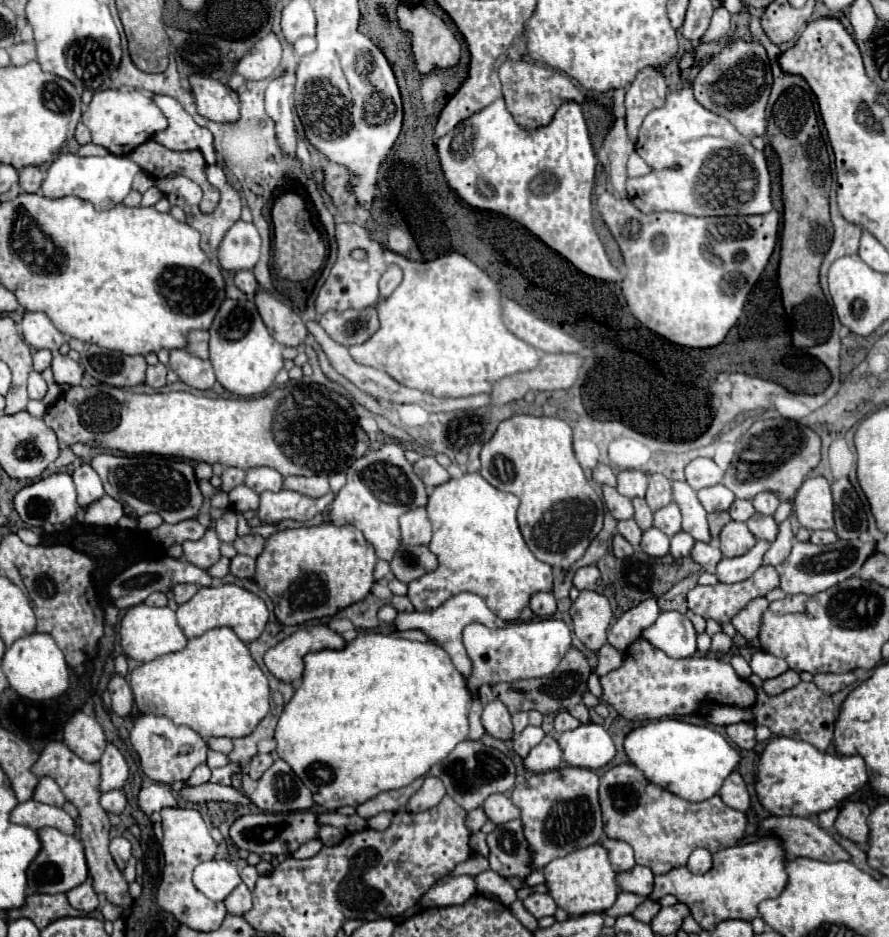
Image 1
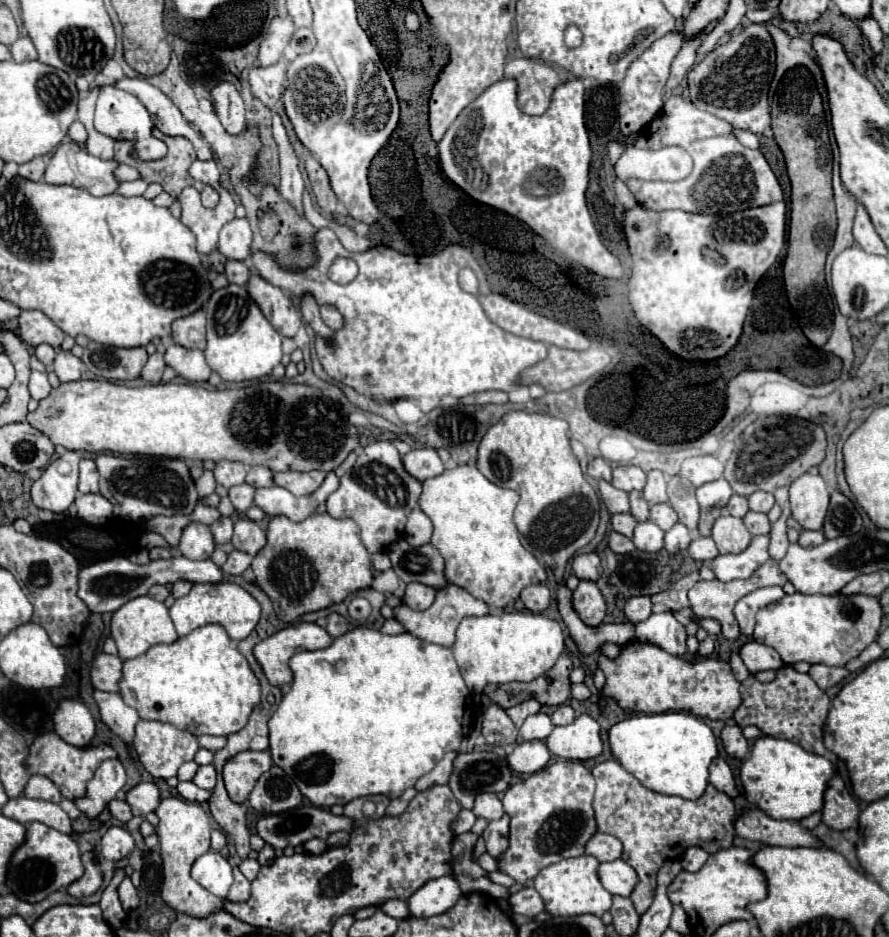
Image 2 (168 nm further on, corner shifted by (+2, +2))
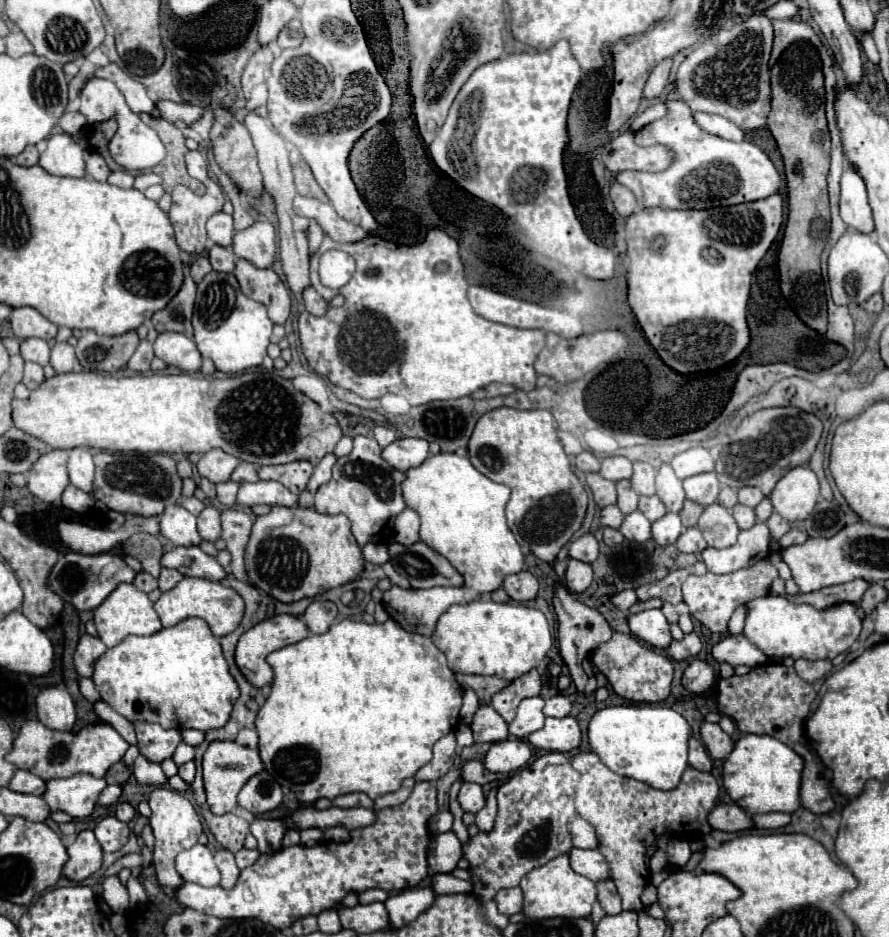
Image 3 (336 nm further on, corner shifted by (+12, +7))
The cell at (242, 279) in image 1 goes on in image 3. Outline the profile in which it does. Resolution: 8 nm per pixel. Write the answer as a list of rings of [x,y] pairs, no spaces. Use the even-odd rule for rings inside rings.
[[[212,246],[210,248],[210,264],[216,272],[232,272],[236,266],[236,256],[230,248],[222,248],[222,246]]]

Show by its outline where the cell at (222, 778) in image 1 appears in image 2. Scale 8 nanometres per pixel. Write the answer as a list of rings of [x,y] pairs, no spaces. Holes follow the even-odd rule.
[[[212,765],[198,767],[192,783],[196,783],[202,789],[214,789],[214,785],[216,785],[216,771],[214,771],[214,767]]]

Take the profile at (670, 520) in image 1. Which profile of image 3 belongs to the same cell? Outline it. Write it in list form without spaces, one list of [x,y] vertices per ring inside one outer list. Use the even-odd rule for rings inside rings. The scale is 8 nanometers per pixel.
[[[642,496],[640,498],[640,504],[638,504],[638,510],[650,520],[650,522],[656,522],[658,518],[662,518],[666,514],[666,506],[660,502],[658,496]]]

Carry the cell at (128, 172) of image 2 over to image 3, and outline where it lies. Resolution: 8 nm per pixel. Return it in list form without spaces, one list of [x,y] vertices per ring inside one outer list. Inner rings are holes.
[[[86,152],[84,154],[84,160],[86,160],[86,172],[94,180],[98,180],[98,182],[106,182],[106,178],[110,174],[110,168],[106,166],[104,158],[100,154],[96,154],[96,152]]]

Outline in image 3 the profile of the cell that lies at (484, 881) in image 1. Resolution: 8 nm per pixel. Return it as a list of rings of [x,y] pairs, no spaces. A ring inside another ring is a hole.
[[[444,832],[430,838],[428,845],[428,874],[430,878],[436,874],[450,874],[456,870],[460,858],[462,858],[462,844],[456,838],[456,834]]]

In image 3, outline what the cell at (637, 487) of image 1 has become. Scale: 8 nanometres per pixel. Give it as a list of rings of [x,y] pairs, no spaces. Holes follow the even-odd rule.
[[[610,456],[602,460],[602,468],[600,468],[600,476],[612,482],[618,480],[628,480],[632,476],[632,462],[624,456]]]

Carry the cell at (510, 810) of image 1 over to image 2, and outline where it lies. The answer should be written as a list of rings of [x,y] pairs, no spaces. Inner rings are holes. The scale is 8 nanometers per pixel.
[[[482,793],[476,797],[474,801],[474,815],[476,817],[484,817],[488,821],[492,819],[500,819],[504,815],[504,807],[502,807],[502,801],[498,799],[496,793]]]

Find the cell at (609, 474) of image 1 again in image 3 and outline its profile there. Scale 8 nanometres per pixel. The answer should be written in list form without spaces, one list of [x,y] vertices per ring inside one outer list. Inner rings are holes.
[[[584,450],[576,456],[576,468],[582,472],[598,472],[600,470],[600,458],[596,454]]]

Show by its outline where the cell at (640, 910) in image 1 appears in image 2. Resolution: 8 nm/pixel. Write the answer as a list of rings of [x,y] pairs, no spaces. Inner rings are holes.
[[[602,761],[592,767],[592,775],[596,779],[596,795],[594,795],[594,813],[598,831],[614,835],[622,841],[624,851],[622,859],[638,871],[638,885],[634,887],[630,899],[636,911],[642,915],[654,901],[656,891],[656,873],[664,861],[676,857],[678,859],[686,851],[686,847],[696,845],[708,853],[716,853],[720,849],[728,849],[734,839],[734,803],[732,797],[706,787],[704,795],[696,801],[688,801],[682,797],[660,795],[630,775],[618,761]]]

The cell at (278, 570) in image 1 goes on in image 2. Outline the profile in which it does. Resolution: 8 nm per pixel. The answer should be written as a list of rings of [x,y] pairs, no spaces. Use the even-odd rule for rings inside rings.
[[[314,513],[294,523],[278,515],[270,519],[266,537],[266,545],[252,561],[252,571],[258,587],[272,599],[278,607],[278,617],[286,623],[304,613],[340,603],[350,593],[370,587],[374,579],[370,553],[362,545],[358,525],[352,519],[334,519],[328,513]],[[298,555],[310,561],[298,561]]]

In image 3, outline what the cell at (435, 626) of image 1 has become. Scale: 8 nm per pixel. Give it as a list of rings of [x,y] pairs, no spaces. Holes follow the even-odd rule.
[[[392,586],[388,592],[384,592],[382,600],[386,612],[392,620],[396,620],[406,632],[420,632],[424,636],[430,636],[436,628],[438,618],[452,606],[452,604],[466,604],[464,600],[464,588],[460,586],[448,586],[448,588],[432,588],[432,590],[404,590],[398,586]]]

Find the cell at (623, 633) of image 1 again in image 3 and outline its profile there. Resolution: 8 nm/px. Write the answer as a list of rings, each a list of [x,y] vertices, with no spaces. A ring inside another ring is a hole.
[[[624,590],[624,592],[616,594],[612,602],[614,602],[620,610],[628,610],[632,604],[638,602],[638,598],[636,598],[636,592],[634,592],[634,590]]]

